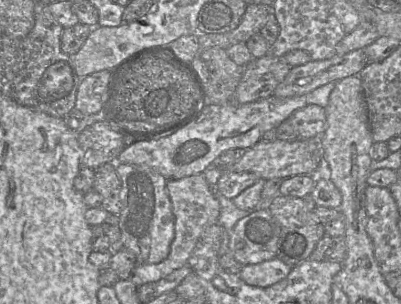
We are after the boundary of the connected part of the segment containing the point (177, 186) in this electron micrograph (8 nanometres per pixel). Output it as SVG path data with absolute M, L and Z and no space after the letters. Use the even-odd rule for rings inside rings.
M196 174L180 179L168 179L166 188L170 198L172 212L175 220L175 234L170 246L168 256L155 264L138 264L133 269L130 277L137 287L149 282L157 282L168 276L174 270L187 265L201 234L210 225L218 223L220 204L213 188L205 179L204 174Z

